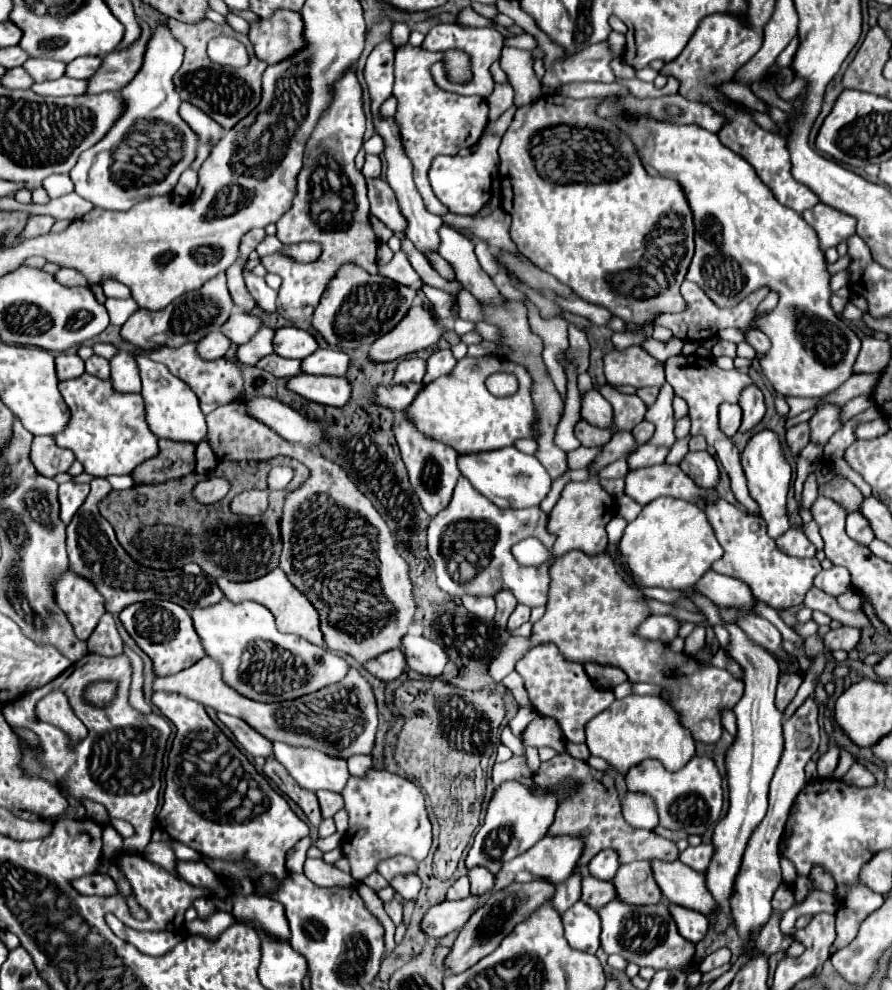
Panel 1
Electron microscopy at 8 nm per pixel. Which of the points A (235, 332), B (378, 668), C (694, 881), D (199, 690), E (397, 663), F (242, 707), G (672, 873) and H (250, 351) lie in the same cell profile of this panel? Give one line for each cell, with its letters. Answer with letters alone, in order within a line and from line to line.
A
B E
C G
D F
H

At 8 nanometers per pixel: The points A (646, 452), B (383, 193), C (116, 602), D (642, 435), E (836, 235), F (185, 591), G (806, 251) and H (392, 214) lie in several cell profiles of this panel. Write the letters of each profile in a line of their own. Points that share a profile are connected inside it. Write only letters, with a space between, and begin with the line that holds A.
A
B H
C F
D
E
G

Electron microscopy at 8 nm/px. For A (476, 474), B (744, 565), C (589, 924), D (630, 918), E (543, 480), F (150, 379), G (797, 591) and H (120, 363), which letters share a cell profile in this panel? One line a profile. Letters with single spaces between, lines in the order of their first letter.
A E
B G
C
D
F
H

